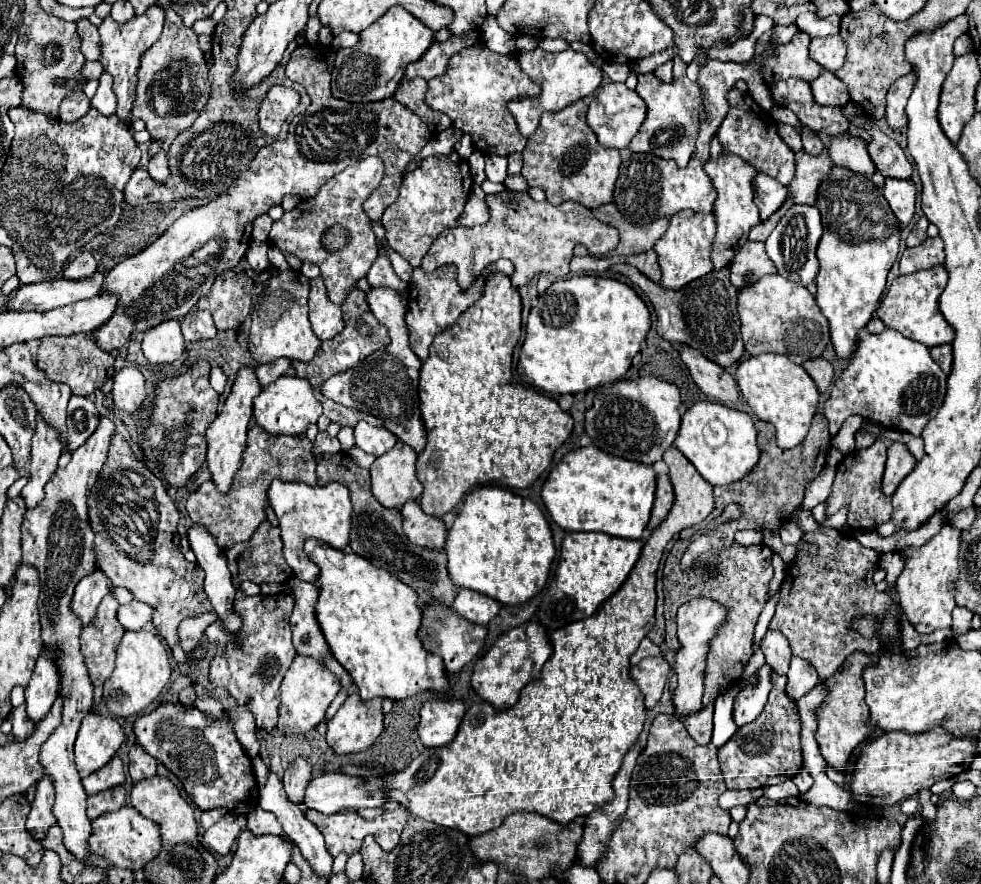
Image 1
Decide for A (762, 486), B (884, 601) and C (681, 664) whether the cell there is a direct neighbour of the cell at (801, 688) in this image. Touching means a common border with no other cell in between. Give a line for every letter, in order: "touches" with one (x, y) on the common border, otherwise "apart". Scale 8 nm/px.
A: apart
B: touches (810, 665)
C: apart

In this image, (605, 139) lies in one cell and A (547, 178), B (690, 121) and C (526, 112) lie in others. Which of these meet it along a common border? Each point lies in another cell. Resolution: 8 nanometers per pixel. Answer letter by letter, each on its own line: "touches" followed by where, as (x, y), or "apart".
A: touches (596, 134)
B: touches (642, 122)
C: touches (593, 93)

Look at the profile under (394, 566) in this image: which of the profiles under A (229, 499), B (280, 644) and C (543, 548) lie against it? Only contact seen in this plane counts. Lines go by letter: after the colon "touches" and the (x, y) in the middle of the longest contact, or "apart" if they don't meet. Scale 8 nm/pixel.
A: touches (315, 470)
B: apart
C: touches (448, 570)

